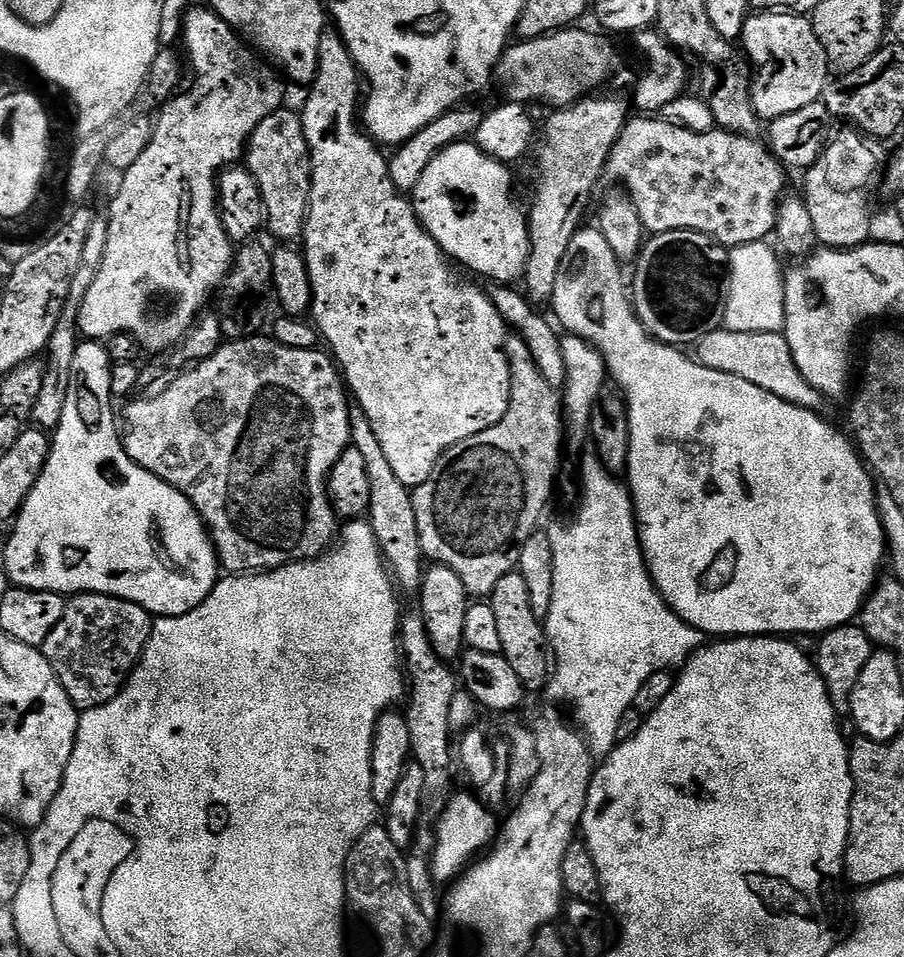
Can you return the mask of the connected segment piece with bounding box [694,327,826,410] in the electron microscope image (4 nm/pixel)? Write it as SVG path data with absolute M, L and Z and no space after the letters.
M723 327L696 341L694 356L710 370L734 374L746 382L754 382L754 386L762 386L762 390L791 404L813 410L823 409L823 404L826 404L825 397L810 387L806 378L802 378L794 362L794 354L790 354L790 346L780 332L731 332Z

